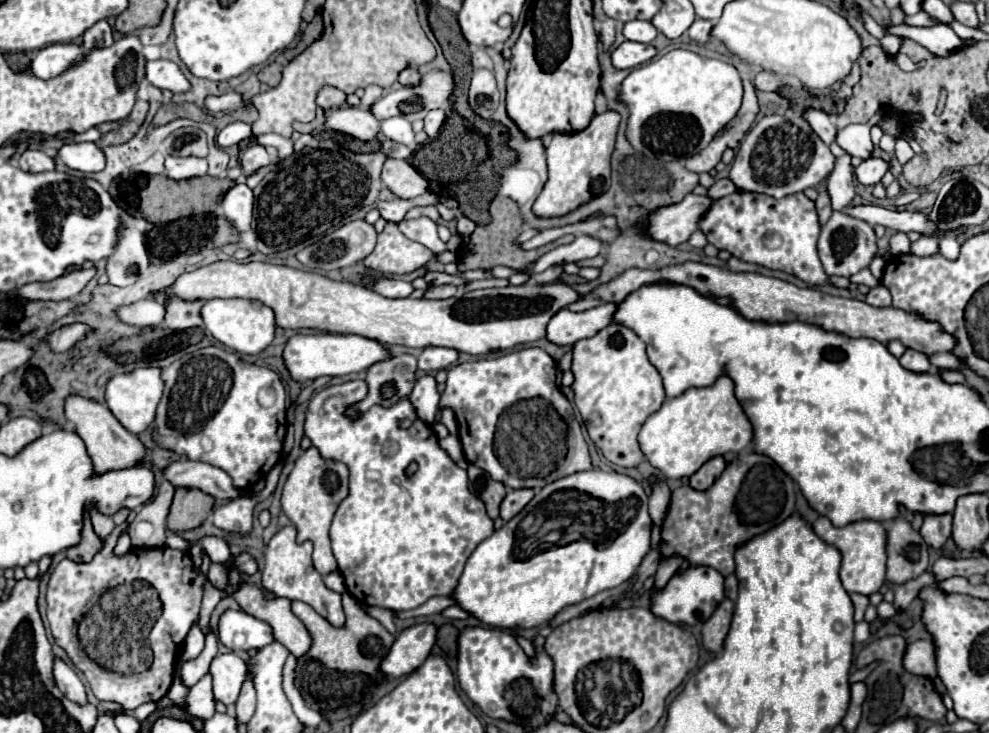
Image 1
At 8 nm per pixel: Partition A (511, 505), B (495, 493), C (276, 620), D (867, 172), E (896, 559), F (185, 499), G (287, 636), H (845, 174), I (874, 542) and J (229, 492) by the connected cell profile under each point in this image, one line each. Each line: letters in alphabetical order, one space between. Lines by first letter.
A
B
C G
D
E
F
H
I
J

